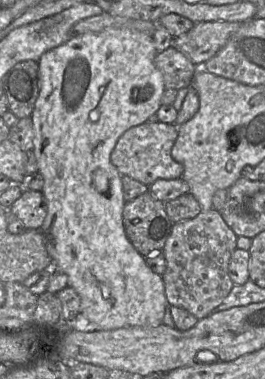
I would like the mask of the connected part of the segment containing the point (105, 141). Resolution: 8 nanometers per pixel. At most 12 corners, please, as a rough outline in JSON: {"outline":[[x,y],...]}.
{"outline":[[77,34],[31,115],[53,271],[85,331],[157,327],[110,158],[165,91],[152,36]]}

